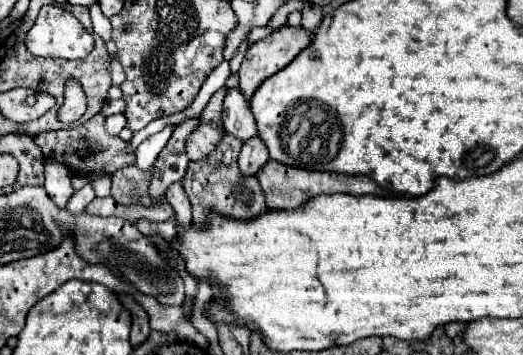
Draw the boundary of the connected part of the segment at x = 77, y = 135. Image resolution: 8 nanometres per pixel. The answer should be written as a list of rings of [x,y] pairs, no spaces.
[[[96,114],[92,120],[80,124],[76,128],[72,128],[72,130],[42,132],[42,134],[36,136],[36,144],[42,148],[46,158],[54,158],[58,162],[64,162],[76,174],[92,174],[92,172],[100,172],[100,170],[106,170],[108,174],[112,174],[122,166],[134,164],[134,156],[126,154],[128,142],[120,140],[118,136],[106,134],[102,114]]]

